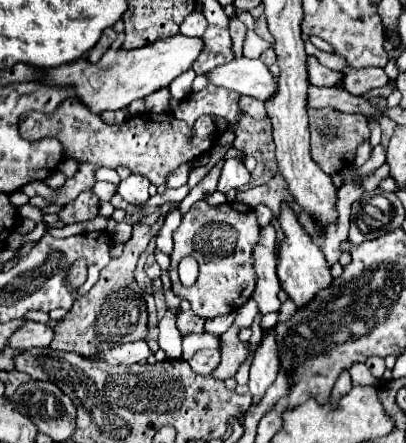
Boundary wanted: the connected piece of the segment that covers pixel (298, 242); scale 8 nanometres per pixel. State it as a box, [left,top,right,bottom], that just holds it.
[276,203,332,307]

